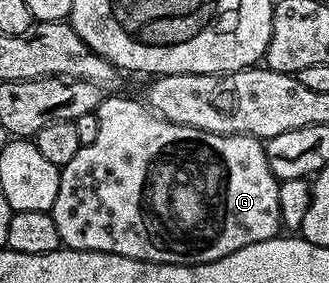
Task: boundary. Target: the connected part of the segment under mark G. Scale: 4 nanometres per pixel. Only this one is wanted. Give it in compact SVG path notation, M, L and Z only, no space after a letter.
M104 96L103 102L95 110L94 120L99 120L95 129L95 138L91 142L80 144L77 155L62 166L57 187L57 199L51 208L53 223L57 223L57 235L61 235L63 245L69 249L80 249L82 253L112 253L138 261L152 261L158 265L204 265L213 263L241 247L249 247L253 243L267 241L270 237L280 236L279 208L277 207L277 191L279 180L269 171L267 150L264 142L257 137L247 137L243 133L210 133L197 127L185 127L167 121L152 113L142 100L134 101L131 97Z

